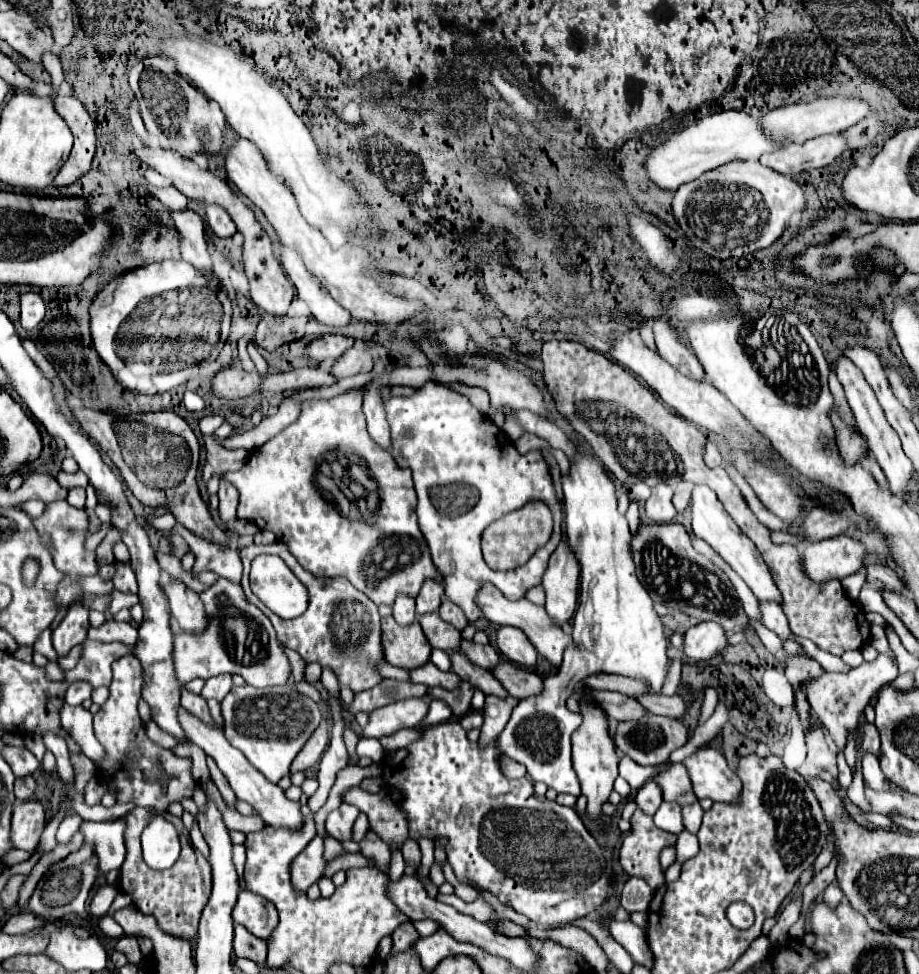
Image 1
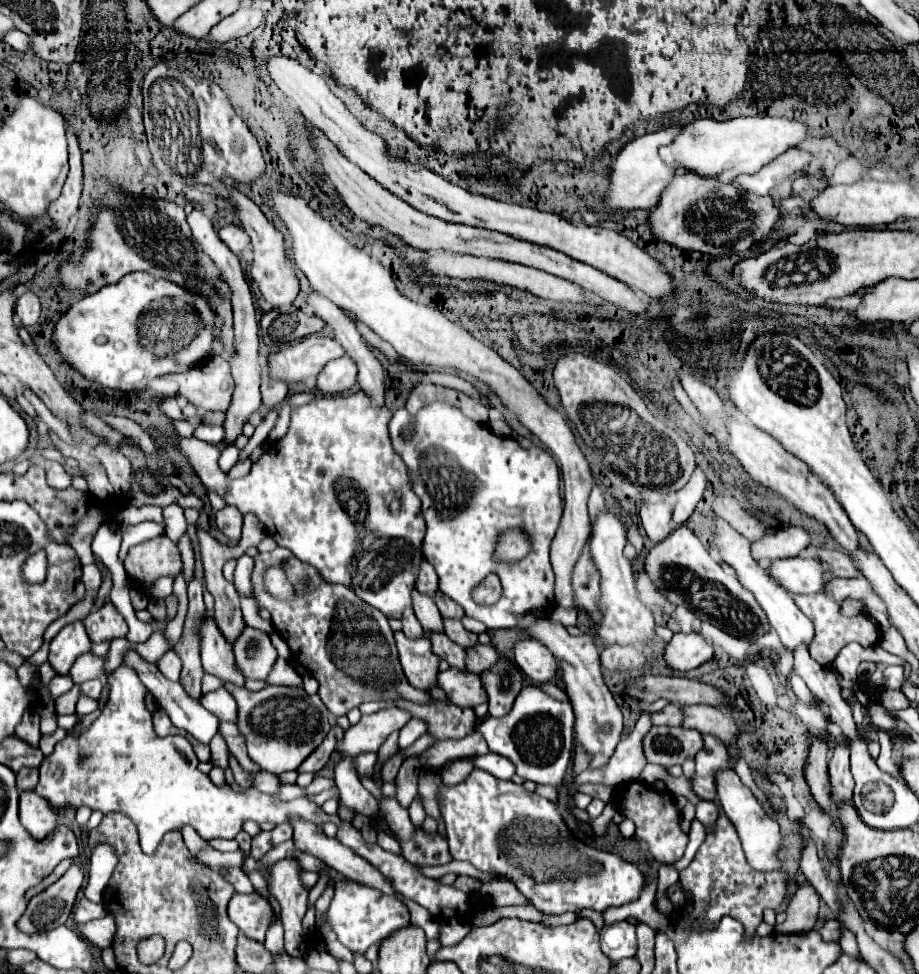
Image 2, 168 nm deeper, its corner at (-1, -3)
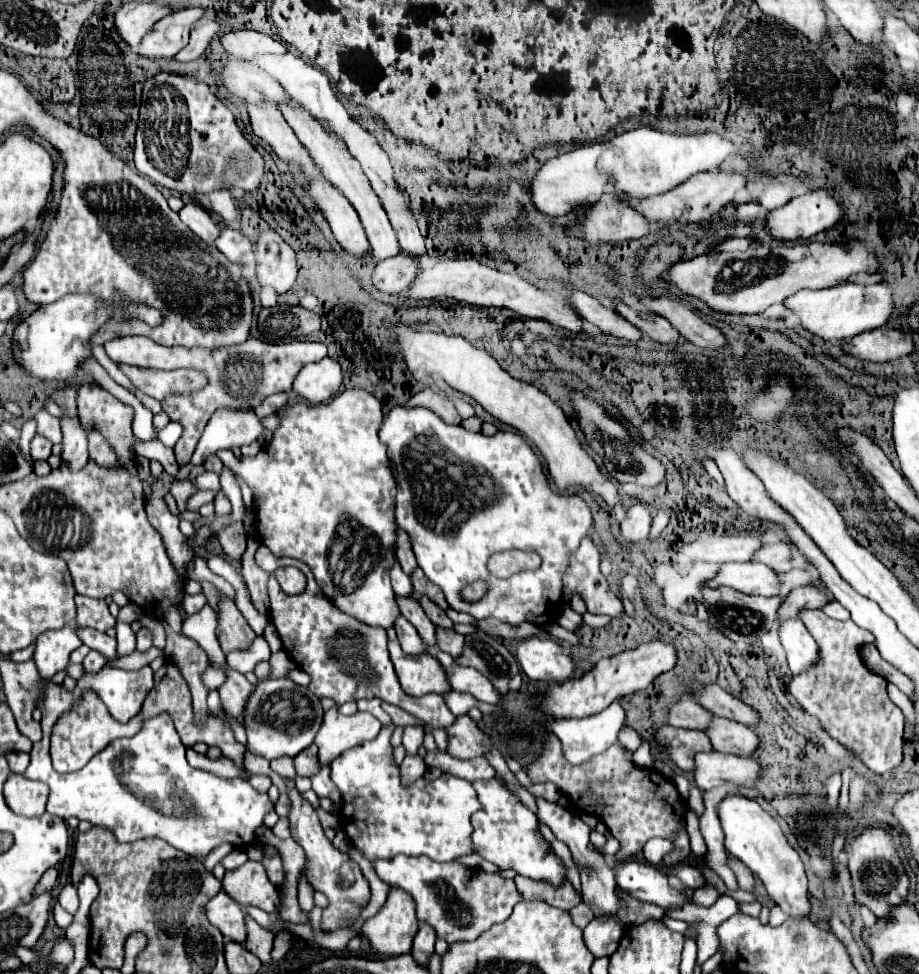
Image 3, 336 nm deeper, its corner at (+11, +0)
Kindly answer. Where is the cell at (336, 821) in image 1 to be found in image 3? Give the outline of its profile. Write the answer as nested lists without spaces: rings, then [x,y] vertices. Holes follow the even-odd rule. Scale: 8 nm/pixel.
[[[397,855],[393,859],[377,859],[371,863],[381,881],[407,891],[417,907],[417,919],[429,923],[439,939],[447,943],[473,941],[493,923],[505,921],[513,907],[521,901],[513,879],[503,879],[481,869],[463,867],[459,863],[437,863],[429,857]]]

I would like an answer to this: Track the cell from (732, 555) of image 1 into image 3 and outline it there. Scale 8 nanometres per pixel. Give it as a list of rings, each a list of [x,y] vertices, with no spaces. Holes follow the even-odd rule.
[[[777,619],[777,633],[793,675],[801,673],[807,665],[817,661],[817,643],[799,619]]]

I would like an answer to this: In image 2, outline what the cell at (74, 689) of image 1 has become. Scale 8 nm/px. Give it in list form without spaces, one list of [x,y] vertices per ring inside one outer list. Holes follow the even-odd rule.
[[[91,680],[91,682],[81,684],[81,694],[87,694],[87,696],[91,696],[91,698],[97,700],[99,694],[101,694],[101,688],[103,688],[103,684],[99,680]]]

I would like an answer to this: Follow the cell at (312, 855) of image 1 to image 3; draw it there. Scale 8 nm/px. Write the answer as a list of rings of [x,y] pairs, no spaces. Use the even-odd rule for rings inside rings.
[[[247,861],[245,865],[225,873],[223,887],[241,907],[255,905],[271,915],[279,915],[281,909],[281,889],[267,879],[265,867],[257,861]]]

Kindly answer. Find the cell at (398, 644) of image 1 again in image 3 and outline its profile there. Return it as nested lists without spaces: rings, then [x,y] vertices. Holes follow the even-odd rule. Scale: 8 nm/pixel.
[[[389,641],[389,655],[405,693],[421,697],[425,693],[445,693],[451,689],[445,681],[445,669],[433,655],[407,655],[403,653],[399,641]]]

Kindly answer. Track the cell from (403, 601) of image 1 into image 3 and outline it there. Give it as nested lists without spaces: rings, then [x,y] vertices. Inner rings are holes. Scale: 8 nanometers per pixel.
[[[403,615],[397,617],[397,621],[395,621],[395,631],[397,631],[399,643],[401,643],[401,647],[403,647],[405,653],[409,653],[409,655],[419,655],[419,653],[427,651],[425,643],[423,643],[421,637],[417,635],[417,629],[415,629]]]

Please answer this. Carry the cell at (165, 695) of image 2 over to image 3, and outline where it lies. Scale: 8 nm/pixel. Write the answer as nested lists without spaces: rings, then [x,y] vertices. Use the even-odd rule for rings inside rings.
[[[77,629],[79,639],[89,647],[95,649],[97,653],[101,653],[105,659],[113,661],[117,659],[117,641],[113,637],[109,637],[107,633],[101,633],[97,629]]]

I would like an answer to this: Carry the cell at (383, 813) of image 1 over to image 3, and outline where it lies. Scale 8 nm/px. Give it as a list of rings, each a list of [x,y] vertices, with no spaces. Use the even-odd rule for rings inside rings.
[[[405,727],[405,733],[403,733],[403,747],[405,747],[407,755],[417,755],[419,747],[423,745],[423,737],[425,737],[423,727]]]

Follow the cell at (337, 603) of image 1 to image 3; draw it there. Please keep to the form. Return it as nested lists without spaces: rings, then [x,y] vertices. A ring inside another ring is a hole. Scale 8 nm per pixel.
[[[261,545],[255,553],[255,563],[267,571],[269,575],[281,567],[281,565],[293,565],[301,569],[307,577],[307,589],[299,595],[287,595],[281,591],[277,579],[269,577],[269,621],[275,625],[279,639],[283,641],[283,651],[311,677],[309,691],[315,693],[319,699],[327,697],[333,699],[337,705],[343,705],[347,701],[359,701],[359,699],[371,699],[377,697],[381,701],[393,703],[407,713],[413,713],[421,721],[425,721],[431,727],[447,727],[455,721],[455,715],[447,709],[445,701],[437,693],[427,693],[423,697],[411,697],[407,695],[395,675],[393,663],[389,659],[387,651],[387,633],[381,627],[371,627],[355,617],[349,617],[347,613],[341,613],[333,601],[325,599],[325,593],[317,585],[311,569],[289,557],[277,557],[273,555],[265,545]]]

